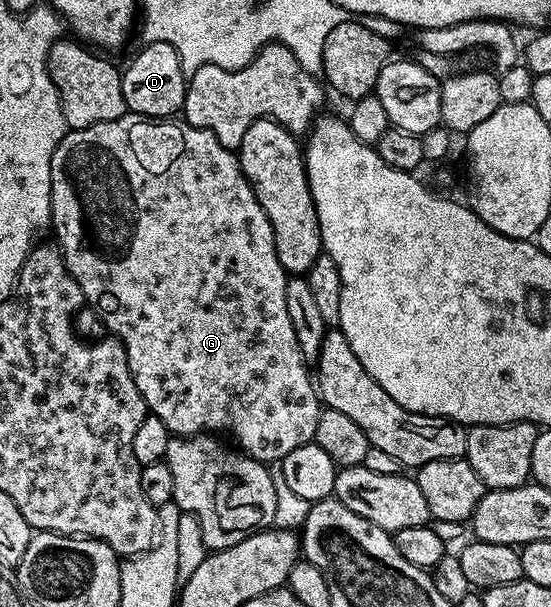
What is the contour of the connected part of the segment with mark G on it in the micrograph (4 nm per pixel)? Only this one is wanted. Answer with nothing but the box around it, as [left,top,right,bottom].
[49,113,321,465]

